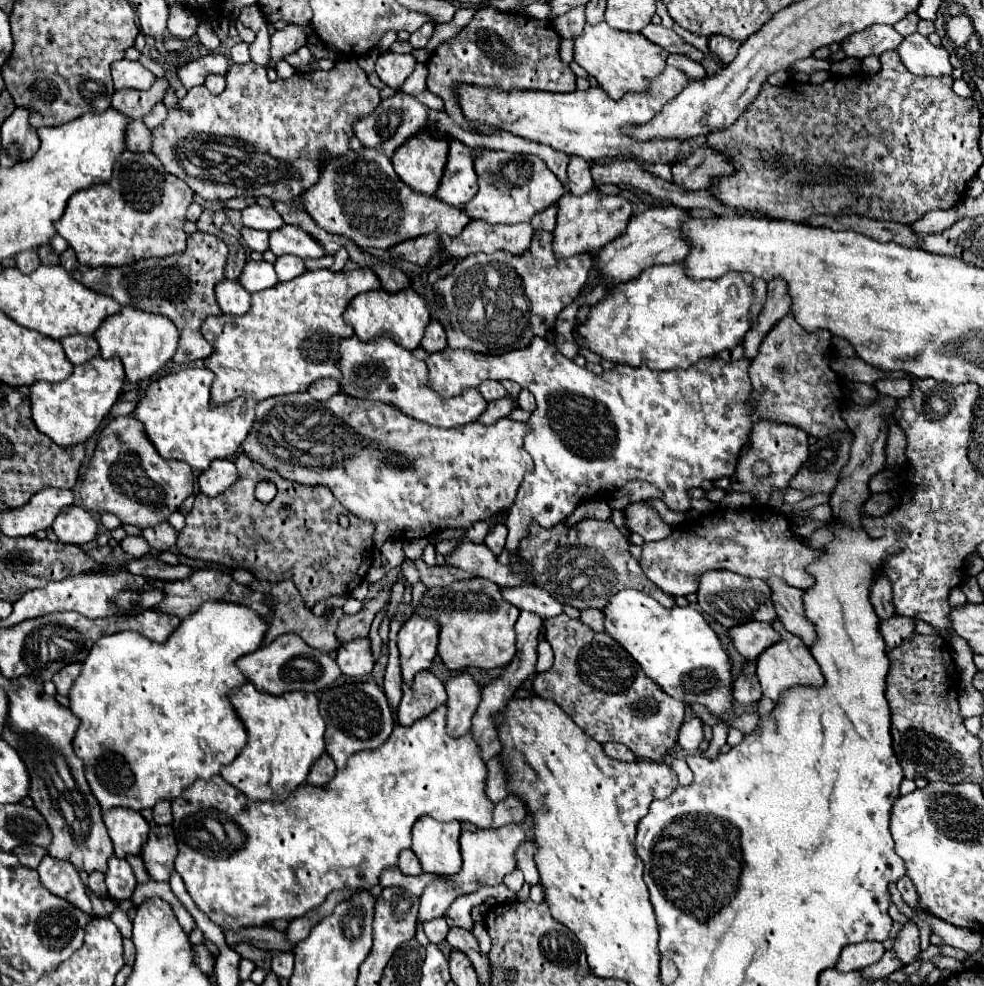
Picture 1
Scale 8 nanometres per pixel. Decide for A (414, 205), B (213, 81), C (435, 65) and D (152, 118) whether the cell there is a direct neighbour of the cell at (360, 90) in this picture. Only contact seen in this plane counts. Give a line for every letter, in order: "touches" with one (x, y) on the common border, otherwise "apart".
A: touches (320, 168)
B: touches (216, 93)
C: apart
D: touches (162, 122)

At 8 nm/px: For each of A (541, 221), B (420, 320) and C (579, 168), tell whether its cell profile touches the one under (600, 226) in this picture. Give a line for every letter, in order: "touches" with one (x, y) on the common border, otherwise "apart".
A: touches (555, 218)
B: apart
C: touches (580, 194)

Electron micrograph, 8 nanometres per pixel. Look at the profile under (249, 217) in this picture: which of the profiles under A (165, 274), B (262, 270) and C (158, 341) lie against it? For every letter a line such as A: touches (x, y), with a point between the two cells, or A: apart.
A: apart
B: apart
C: apart

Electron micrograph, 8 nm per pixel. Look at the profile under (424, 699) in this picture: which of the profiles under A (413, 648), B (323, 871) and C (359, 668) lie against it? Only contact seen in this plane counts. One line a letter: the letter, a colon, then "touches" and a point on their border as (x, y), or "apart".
A: touches (415, 676)
B: touches (420, 718)
C: apart

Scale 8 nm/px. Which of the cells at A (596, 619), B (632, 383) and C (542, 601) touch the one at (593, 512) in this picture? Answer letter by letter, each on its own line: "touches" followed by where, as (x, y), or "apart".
A: apart
B: touches (579, 505)
C: apart

